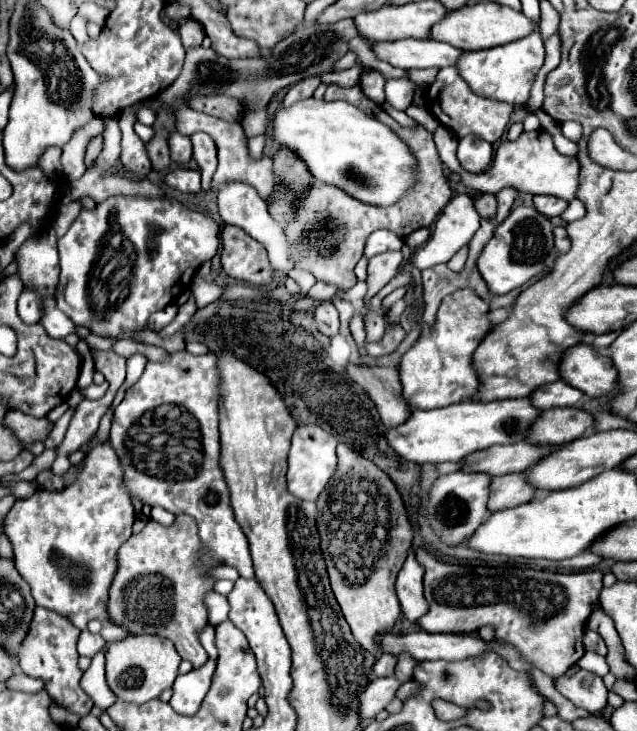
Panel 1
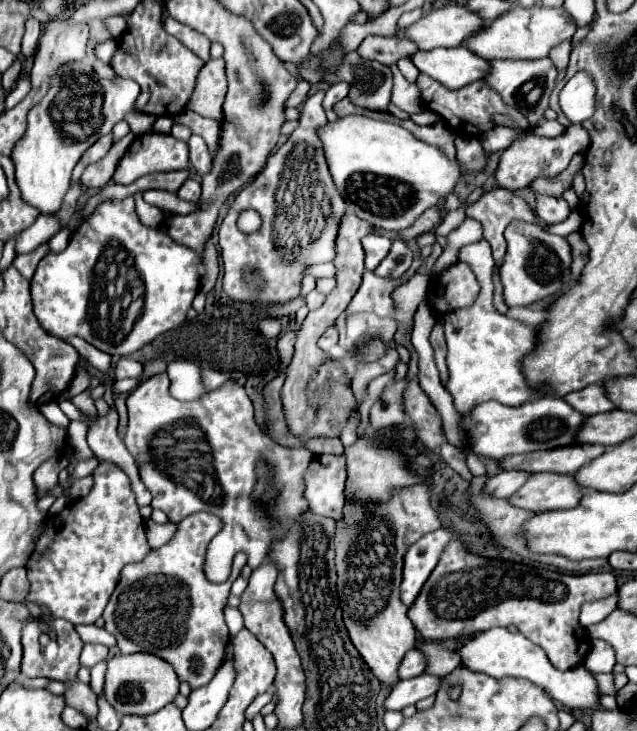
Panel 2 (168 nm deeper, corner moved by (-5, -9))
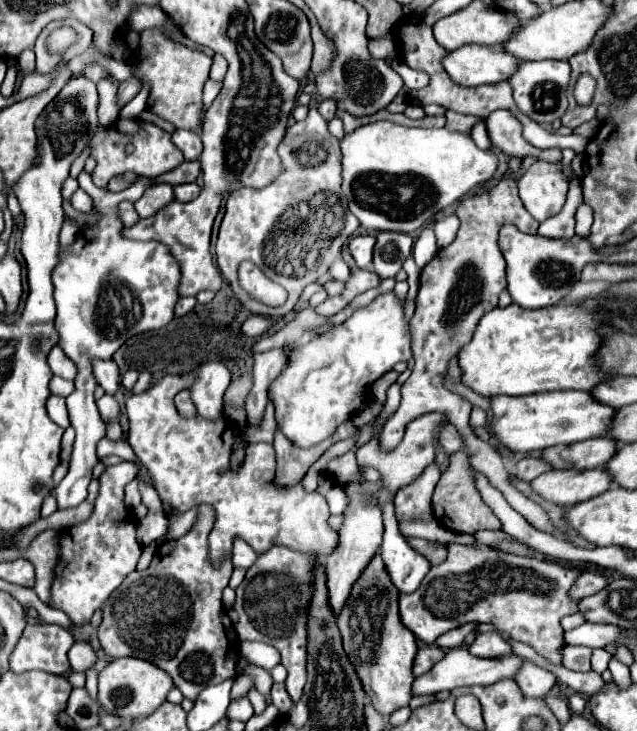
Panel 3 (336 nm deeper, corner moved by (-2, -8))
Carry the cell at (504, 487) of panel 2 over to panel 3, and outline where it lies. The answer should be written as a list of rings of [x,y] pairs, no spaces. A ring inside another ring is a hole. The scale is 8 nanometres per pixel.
[[[527,457],[527,459],[521,459],[517,463],[517,473],[515,473],[515,479],[521,479],[521,481],[533,481],[535,477],[539,477],[541,473],[549,471],[549,463],[545,463],[541,457]]]

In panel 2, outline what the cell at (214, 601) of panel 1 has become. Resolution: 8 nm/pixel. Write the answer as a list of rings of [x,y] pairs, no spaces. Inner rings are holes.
[[[226,606],[224,616],[226,616],[226,624],[228,624],[228,628],[230,628],[230,636],[236,636],[236,634],[244,628],[240,610],[236,610],[236,608],[228,608],[228,606]]]

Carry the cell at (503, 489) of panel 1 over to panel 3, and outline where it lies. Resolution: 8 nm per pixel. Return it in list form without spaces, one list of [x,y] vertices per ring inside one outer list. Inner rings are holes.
[[[603,469],[591,471],[547,471],[531,481],[531,489],[545,501],[571,507],[601,495],[611,487],[611,477]]]

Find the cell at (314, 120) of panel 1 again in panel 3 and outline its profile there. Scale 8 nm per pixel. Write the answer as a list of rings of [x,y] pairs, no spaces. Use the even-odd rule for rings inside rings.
[[[377,121],[363,127],[357,127],[351,133],[345,133],[341,139],[341,167],[343,167],[343,185],[341,191],[349,203],[349,211],[359,219],[363,229],[369,231],[399,231],[413,233],[431,221],[435,213],[463,197],[473,187],[489,181],[497,169],[497,155],[481,151],[469,135],[455,133],[449,129],[413,129],[403,127],[391,121]]]

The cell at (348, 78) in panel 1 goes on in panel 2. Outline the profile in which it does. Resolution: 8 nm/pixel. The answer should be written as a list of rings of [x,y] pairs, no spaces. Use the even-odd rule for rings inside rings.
[[[346,82],[332,84],[332,86],[328,88],[328,92],[326,92],[326,98],[324,98],[324,108],[326,108],[326,110],[332,110],[332,106],[334,106],[336,102],[340,102],[342,98],[346,98],[346,96],[348,96],[348,90],[350,90],[350,86],[348,86]]]

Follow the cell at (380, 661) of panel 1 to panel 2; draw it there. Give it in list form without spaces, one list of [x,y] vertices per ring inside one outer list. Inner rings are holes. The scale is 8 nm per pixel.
[[[414,648],[404,656],[398,674],[400,674],[402,680],[406,680],[406,678],[420,676],[424,670],[426,670],[426,656],[418,648]]]

